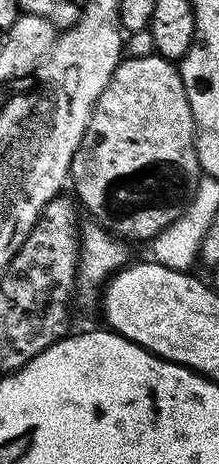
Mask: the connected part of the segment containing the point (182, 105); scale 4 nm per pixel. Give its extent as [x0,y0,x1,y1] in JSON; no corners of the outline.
[70,56,202,240]

